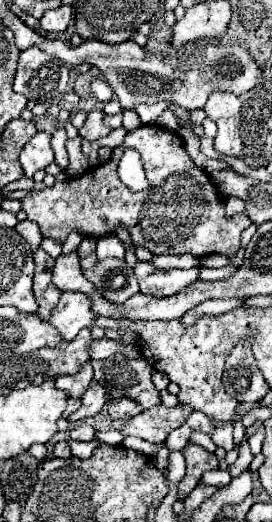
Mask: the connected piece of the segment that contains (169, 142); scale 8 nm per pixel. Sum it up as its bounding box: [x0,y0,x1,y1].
[20,125,252,257]

